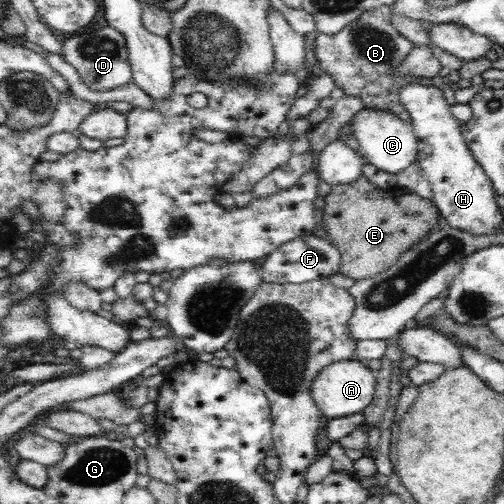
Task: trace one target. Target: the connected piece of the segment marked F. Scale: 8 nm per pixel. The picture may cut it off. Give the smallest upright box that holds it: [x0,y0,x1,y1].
[262,234,340,284]

